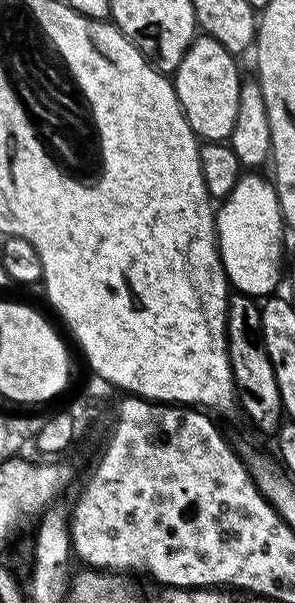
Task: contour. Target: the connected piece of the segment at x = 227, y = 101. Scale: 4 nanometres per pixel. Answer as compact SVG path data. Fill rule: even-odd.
M204 33L194 38L185 56L177 62L171 82L179 105L198 140L225 141L235 129L243 82L237 63L238 60L230 51L223 49L219 41Z

